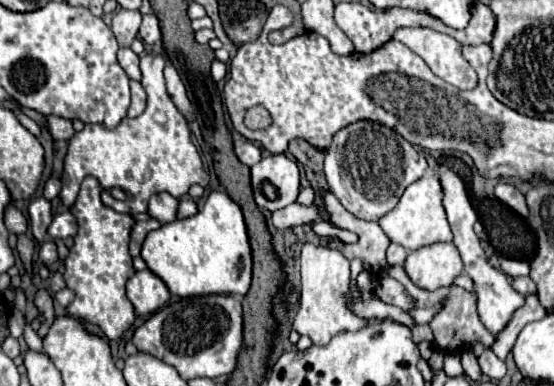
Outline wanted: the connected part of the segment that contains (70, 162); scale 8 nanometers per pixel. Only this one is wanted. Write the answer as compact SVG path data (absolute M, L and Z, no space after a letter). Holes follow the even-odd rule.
M147 54L141 58L141 84L147 92L147 108L141 116L123 118L115 130L109 130L103 124L85 124L85 128L81 132L75 132L75 136L69 140L59 192L59 198L67 208L75 204L79 186L87 176L97 178L103 186L103 204L125 214L145 212L149 198L157 192L169 192L173 198L181 198L193 184L209 184L209 174L203 170L197 148L191 142L187 120L167 94L163 66L165 64L159 54ZM147 164L157 164L157 168L149 168ZM113 186L129 190L133 198L127 202L111 198L109 188Z

